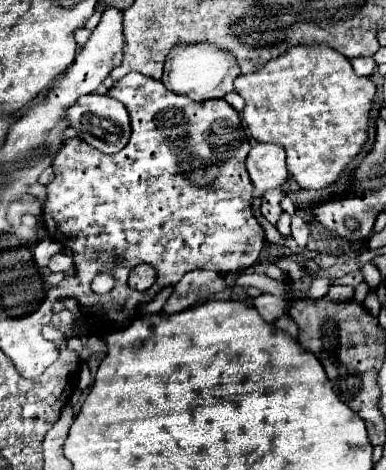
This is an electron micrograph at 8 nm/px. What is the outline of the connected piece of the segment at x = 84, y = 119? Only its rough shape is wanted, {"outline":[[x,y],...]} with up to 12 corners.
{"outline":[[84,95],[66,111],[102,153],[130,139],[128,111],[108,95]]}

